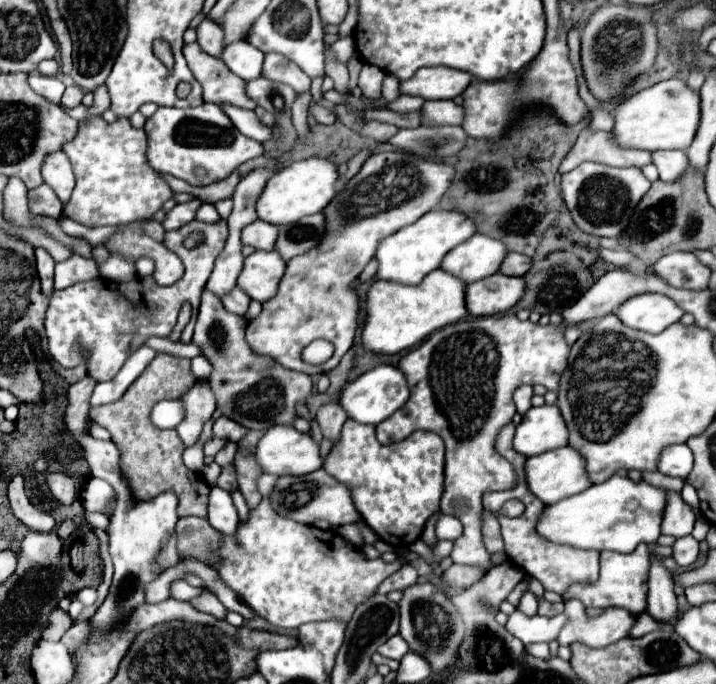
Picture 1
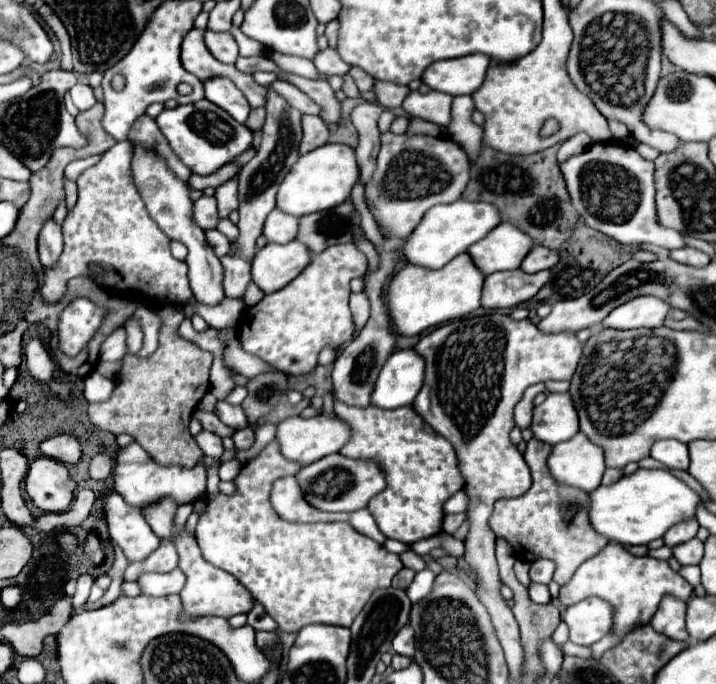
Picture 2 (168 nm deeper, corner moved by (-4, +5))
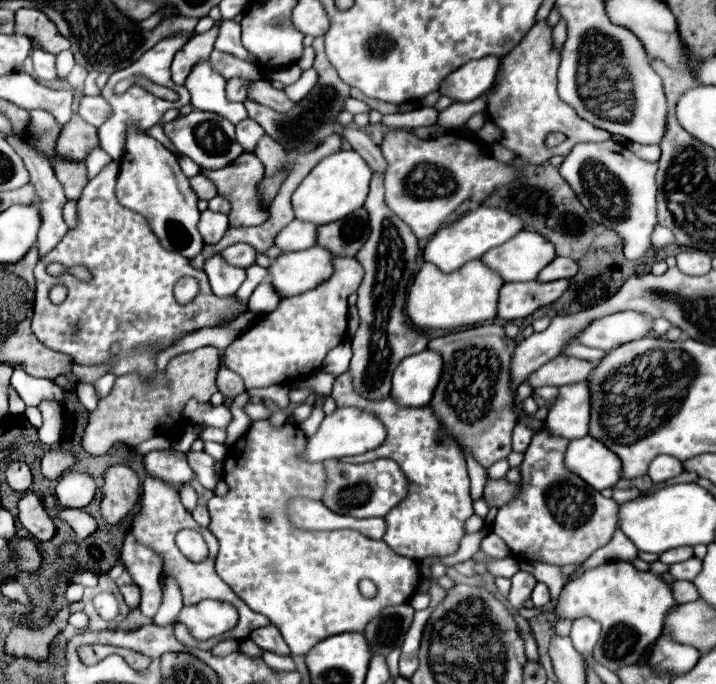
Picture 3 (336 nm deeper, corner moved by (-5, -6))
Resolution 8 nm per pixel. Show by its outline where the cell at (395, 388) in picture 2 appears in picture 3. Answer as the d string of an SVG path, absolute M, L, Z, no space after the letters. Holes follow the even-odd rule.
M435 350L407 356L393 374L391 396L403 406L425 406L431 402L443 370L443 358Z

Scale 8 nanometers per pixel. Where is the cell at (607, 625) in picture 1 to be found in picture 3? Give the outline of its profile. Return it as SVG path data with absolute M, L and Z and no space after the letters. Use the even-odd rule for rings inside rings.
M577 618L577 620L573 620L571 640L573 640L573 646L577 648L579 654L589 656L593 646L599 640L599 622L595 622L591 618Z

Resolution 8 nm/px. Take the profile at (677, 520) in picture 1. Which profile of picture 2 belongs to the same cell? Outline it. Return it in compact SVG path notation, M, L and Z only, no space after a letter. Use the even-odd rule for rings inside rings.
M690 517L690 519L684 519L680 523L676 523L674 527L670 527L664 535L664 543L668 547L674 547L678 543L684 543L684 541L690 541L692 537L696 537L696 531L698 531L698 521L696 517Z

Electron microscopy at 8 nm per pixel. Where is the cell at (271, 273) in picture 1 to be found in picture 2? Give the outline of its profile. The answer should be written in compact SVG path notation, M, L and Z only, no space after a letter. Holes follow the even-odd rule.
M290 241L286 245L268 243L258 249L252 259L252 281L268 295L276 289L288 285L308 263L310 253L300 241Z

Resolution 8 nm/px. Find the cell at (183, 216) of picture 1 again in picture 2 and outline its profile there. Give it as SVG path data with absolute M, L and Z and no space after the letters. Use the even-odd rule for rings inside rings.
M202 195L198 201L194 201L192 219L194 219L196 225L202 227L202 229L216 227L216 221L218 221L216 199L214 199L214 197L206 197L206 195Z

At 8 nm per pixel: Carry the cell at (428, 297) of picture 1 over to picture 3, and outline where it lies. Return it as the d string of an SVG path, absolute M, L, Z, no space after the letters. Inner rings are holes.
M471 260L469 264L451 274L445 274L435 264L425 262L409 288L407 316L419 328L441 328L441 330L487 322L497 316L497 300L501 286L503 278L487 264L483 264L483 260Z

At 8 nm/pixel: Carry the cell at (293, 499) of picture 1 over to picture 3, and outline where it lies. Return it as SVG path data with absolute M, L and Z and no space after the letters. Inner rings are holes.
M379 458L367 464L343 464L339 460L327 460L325 468L327 468L327 492L323 496L323 504L333 512L347 516L351 514L355 518L387 516L387 512L407 496L409 482L399 464L389 458Z

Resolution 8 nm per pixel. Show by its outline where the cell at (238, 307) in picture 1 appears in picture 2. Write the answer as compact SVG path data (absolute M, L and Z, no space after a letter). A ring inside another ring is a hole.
M220 257L222 265L224 265L224 293L230 299L242 299L248 283L252 281L250 277L250 263L242 261L238 257Z

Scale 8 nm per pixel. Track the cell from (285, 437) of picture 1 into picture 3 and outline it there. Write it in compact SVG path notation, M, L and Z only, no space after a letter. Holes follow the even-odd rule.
M337 408L333 414L325 416L317 434L307 438L307 448L303 452L303 458L309 462L323 462L327 458L343 458L343 456L355 456L355 454L363 454L369 452L377 446L383 444L383 440L387 438L387 430L381 424L381 420L361 408Z

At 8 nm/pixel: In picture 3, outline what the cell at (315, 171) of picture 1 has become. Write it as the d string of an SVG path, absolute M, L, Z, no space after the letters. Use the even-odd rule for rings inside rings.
M341 150L337 154L331 154L323 158L309 174L307 178L299 184L295 190L291 202L293 202L293 212L295 218L307 220L313 224L327 224L341 220L349 216L351 212L359 210L369 194L369 180L373 172L367 166L367 162L355 152L355 150Z

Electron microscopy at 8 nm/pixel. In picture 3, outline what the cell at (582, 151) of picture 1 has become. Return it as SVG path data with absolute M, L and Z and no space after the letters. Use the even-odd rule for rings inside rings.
M539 22L527 32L521 44L501 60L499 82L487 100L491 120L503 130L501 144L511 148L517 158L527 164L541 164L555 154L565 156L573 144L579 142L603 142L611 138L609 132L603 132L601 128L595 128L587 120L579 118L577 112L557 96L557 68L559 50L551 46L551 28L547 22ZM551 132L563 132L569 142L547 148L545 138Z

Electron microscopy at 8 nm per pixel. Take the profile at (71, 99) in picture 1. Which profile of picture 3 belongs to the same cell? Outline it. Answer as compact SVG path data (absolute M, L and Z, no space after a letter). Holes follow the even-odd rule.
M85 96L81 100L79 116L83 116L83 120L87 120L89 124L93 124L97 128L111 116L111 112L113 110L103 96Z

